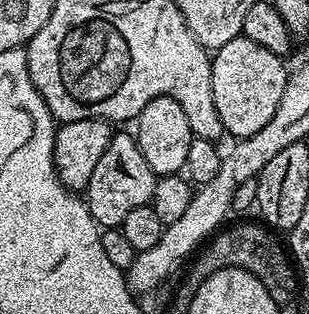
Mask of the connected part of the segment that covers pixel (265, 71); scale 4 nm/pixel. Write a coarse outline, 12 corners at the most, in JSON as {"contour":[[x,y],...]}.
{"contour":[[245,35],[214,49],[213,102],[231,138],[257,134],[289,68]]}

